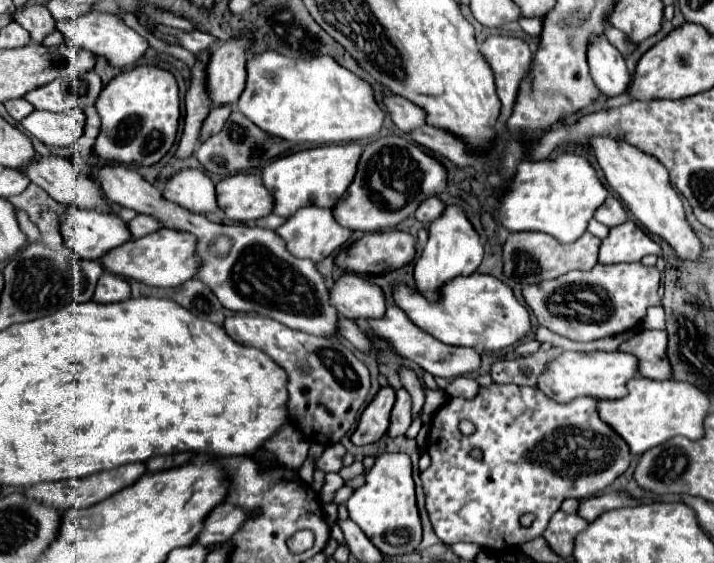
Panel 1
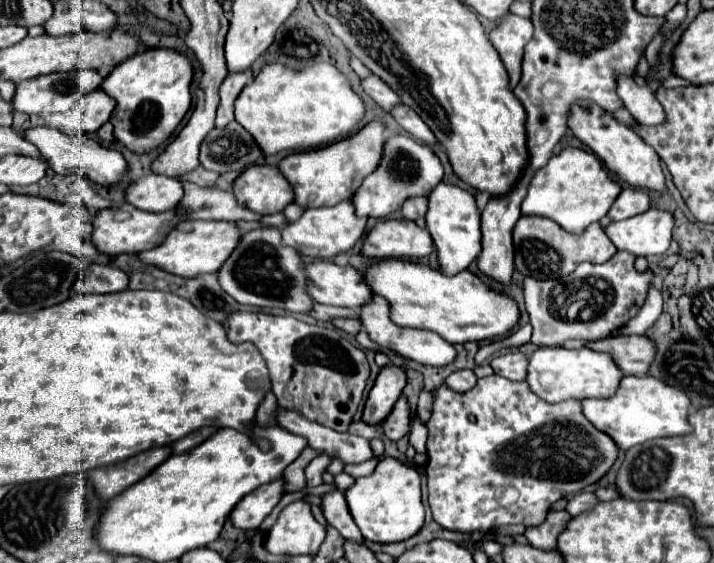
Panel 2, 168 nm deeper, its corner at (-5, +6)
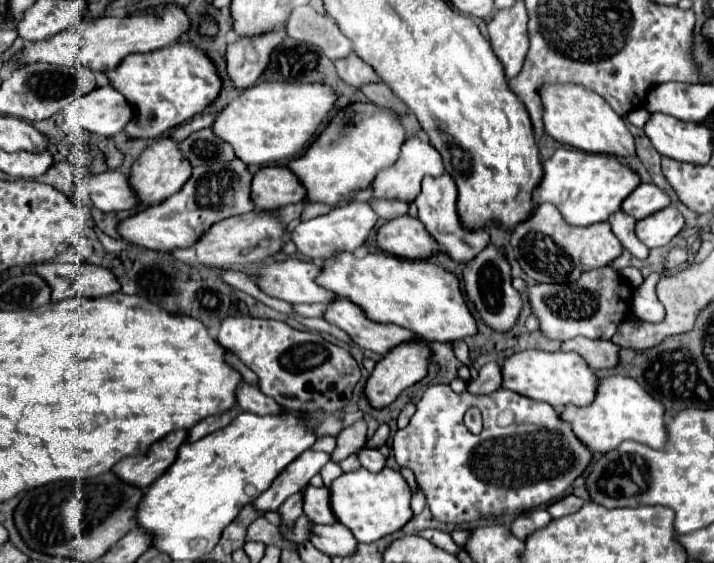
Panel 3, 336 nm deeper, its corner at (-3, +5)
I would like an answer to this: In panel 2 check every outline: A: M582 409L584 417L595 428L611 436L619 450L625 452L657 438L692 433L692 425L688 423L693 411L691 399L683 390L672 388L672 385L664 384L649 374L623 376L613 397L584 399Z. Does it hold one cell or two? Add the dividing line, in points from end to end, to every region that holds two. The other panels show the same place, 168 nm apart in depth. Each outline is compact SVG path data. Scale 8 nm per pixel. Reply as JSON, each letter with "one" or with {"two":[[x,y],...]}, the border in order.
{"A":"one"}

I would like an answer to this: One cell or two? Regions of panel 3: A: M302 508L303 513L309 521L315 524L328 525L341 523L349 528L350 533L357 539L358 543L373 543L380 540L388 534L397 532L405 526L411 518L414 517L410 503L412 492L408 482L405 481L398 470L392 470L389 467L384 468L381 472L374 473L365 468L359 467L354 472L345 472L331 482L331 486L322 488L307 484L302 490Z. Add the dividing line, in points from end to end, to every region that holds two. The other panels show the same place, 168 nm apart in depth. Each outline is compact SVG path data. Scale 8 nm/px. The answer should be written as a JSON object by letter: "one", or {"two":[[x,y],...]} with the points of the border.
{"A":{"two":[[328,487],[329,503],[337,522]]}}

